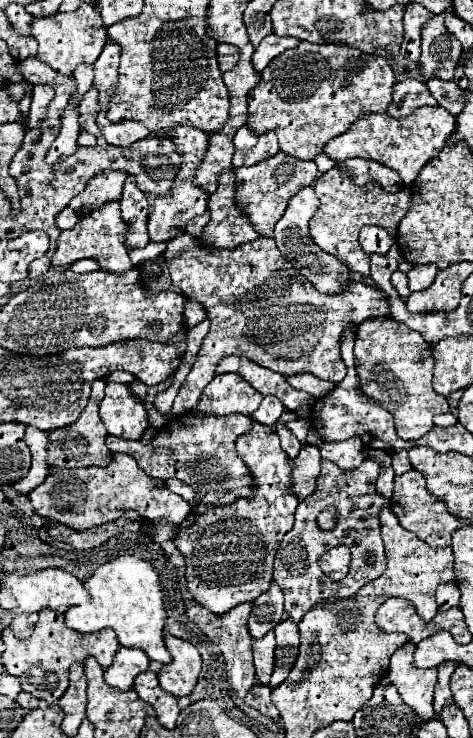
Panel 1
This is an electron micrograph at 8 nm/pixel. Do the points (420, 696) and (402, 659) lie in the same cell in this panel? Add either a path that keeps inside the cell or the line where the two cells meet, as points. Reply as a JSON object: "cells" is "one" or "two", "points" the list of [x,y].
{"cells":"one","points":[[408,680]]}

